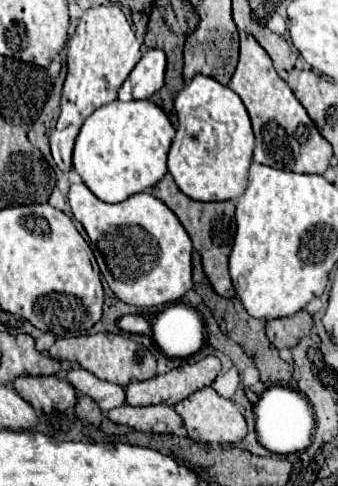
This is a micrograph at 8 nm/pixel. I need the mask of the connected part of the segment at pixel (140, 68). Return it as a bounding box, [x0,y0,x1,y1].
[118,49,166,101]

